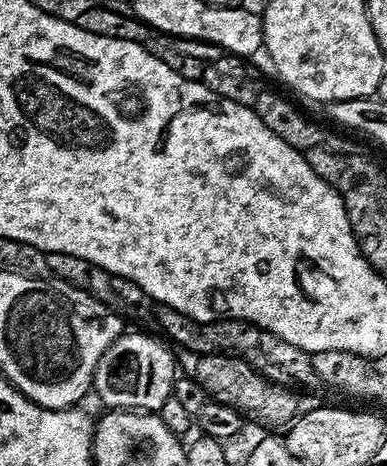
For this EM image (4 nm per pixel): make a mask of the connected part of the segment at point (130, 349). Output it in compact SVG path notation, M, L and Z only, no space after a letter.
M136 332L121 333L117 336L106 350L106 354L99 360L96 373L92 379L92 386L95 396L97 395L103 407L113 411L151 411L158 412L162 403L166 402L173 395L174 383L178 377L178 365L173 351L169 350L160 342Z

